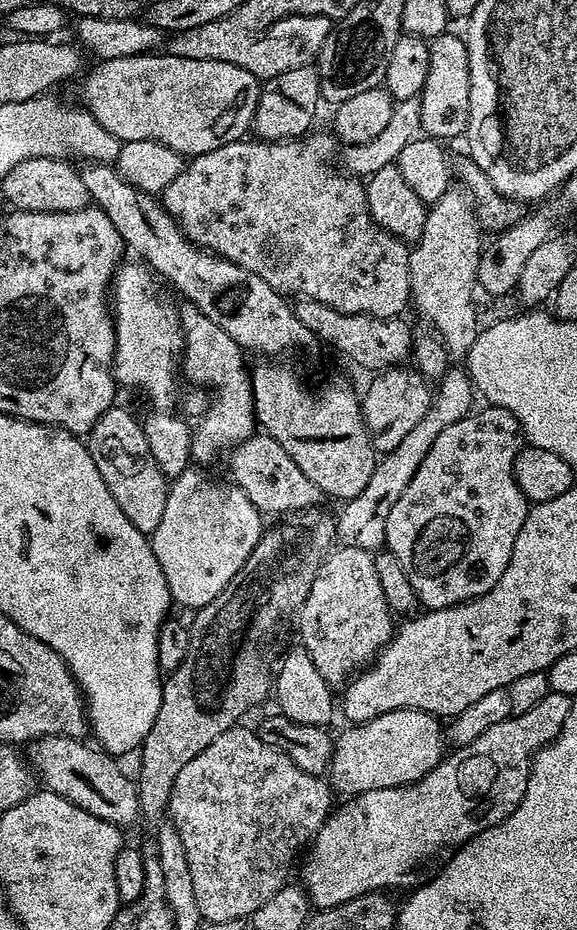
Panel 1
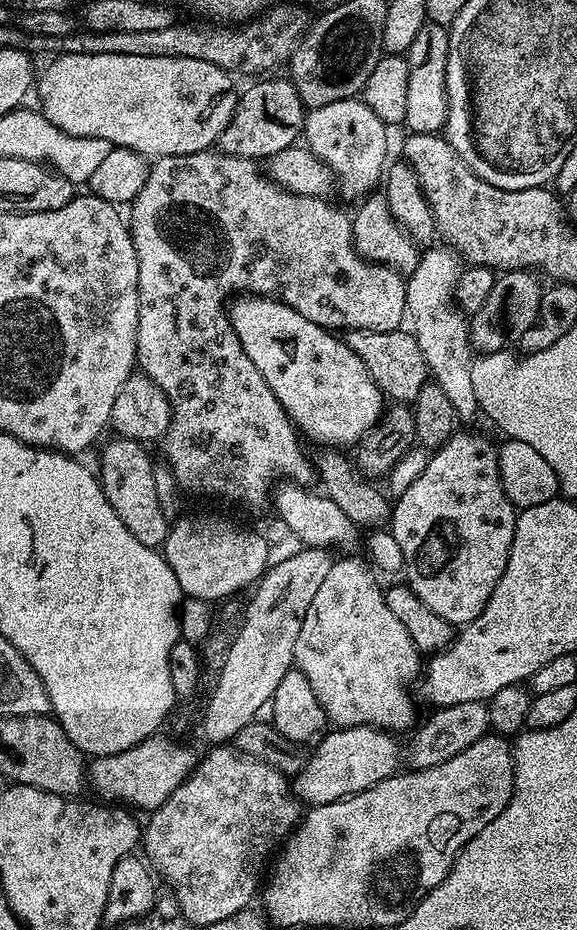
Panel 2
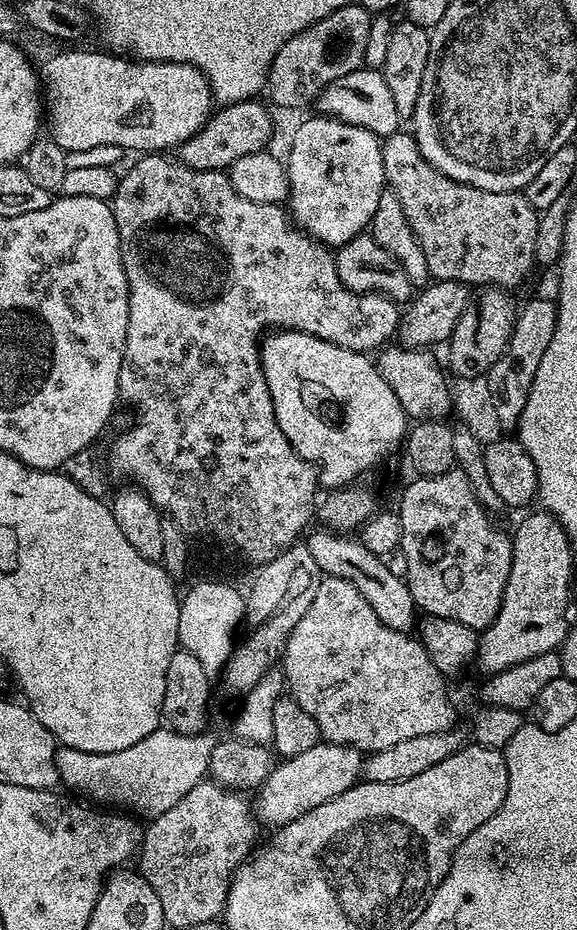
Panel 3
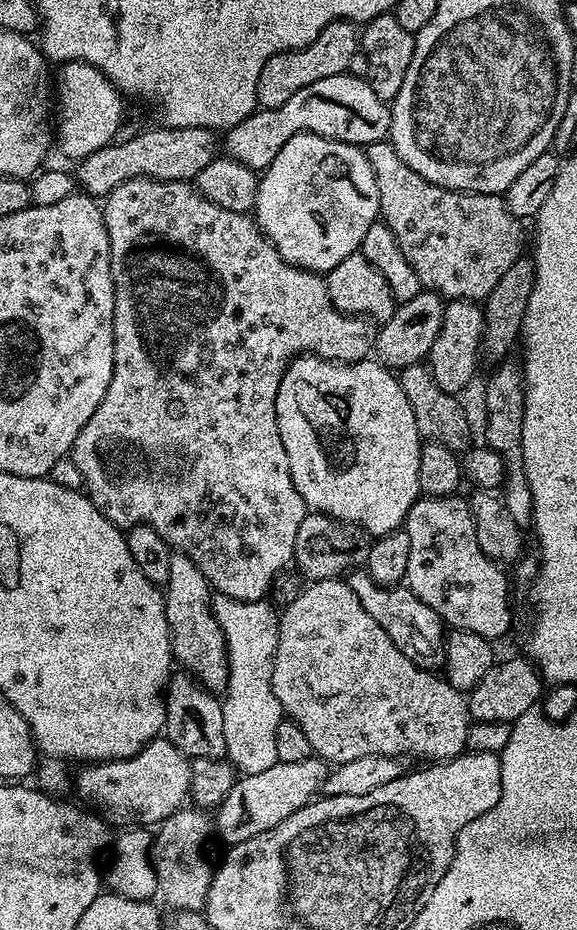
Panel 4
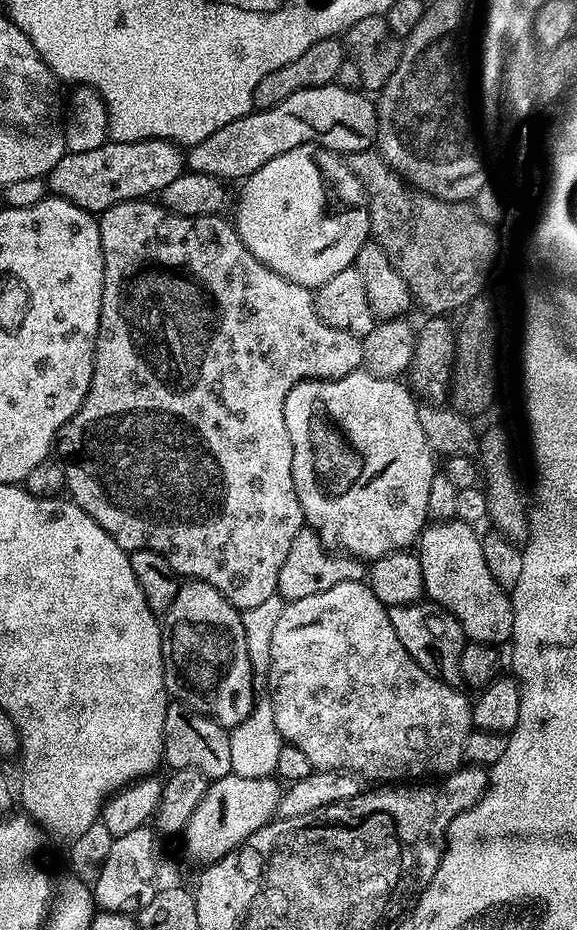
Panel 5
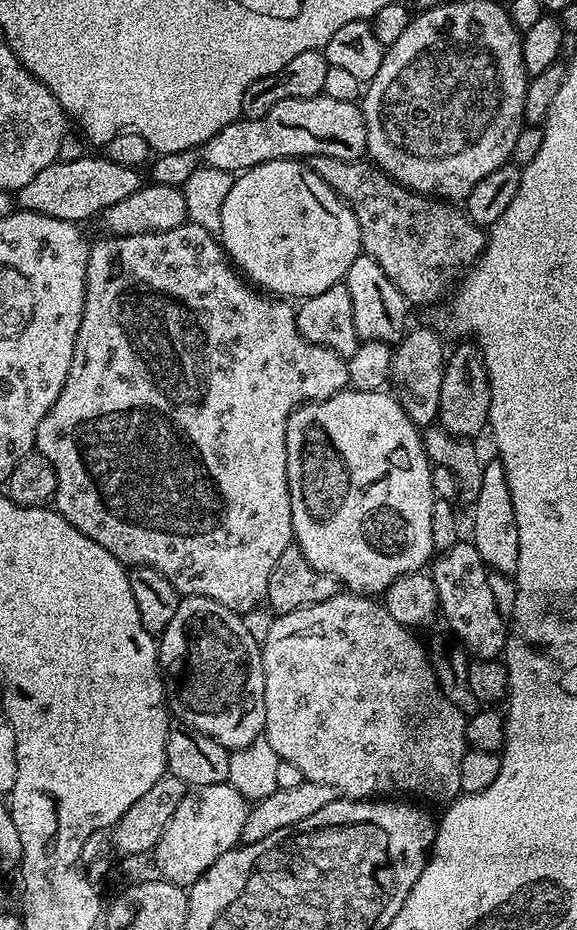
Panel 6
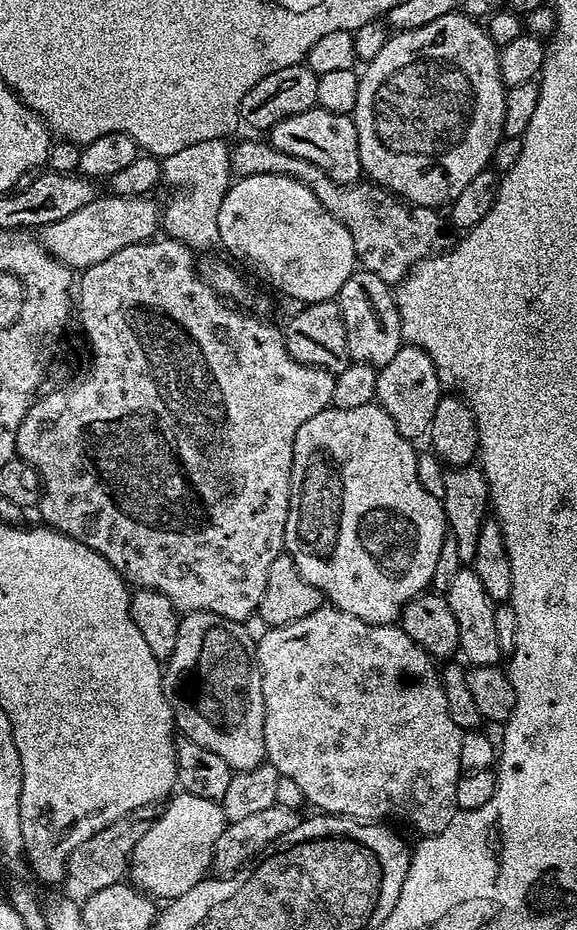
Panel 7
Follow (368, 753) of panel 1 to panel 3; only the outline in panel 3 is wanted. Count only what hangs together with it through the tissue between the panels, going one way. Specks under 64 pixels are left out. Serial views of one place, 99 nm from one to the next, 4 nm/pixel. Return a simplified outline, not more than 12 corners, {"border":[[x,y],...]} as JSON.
{"border":[[357,748],[281,759],[255,793],[261,825],[289,824],[361,780]]}

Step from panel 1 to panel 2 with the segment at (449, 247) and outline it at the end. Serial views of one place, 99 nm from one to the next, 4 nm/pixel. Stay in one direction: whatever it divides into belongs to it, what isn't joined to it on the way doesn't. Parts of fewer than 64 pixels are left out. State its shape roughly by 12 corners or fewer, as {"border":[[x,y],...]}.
{"border":[[446,246],[407,277],[407,315],[457,415],[476,412],[464,266]]}

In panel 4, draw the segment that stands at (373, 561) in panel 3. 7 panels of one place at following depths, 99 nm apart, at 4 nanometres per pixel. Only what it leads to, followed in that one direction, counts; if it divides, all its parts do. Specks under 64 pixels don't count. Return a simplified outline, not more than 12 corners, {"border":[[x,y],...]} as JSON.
{"border":[[347,573],[362,610],[419,668],[443,669],[446,625],[407,586]]}

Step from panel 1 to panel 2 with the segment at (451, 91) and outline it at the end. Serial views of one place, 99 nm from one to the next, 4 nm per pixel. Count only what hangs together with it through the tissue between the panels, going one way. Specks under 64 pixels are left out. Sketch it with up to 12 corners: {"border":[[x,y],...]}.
{"border":[[426,22],[410,44],[409,133],[448,120],[448,28]]}

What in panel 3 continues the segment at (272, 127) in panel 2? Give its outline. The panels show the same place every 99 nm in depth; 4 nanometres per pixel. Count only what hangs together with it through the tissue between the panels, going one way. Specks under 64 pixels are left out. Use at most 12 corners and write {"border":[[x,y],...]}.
{"border":[[269,105],[217,107],[179,145],[180,163],[219,172],[261,151]]}

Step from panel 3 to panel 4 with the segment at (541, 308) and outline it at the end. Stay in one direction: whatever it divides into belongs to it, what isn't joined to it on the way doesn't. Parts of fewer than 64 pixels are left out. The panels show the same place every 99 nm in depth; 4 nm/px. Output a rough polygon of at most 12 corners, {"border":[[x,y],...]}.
{"border":[[497,363],[484,385],[482,440],[504,460],[502,499],[533,527],[524,473],[524,369]]}

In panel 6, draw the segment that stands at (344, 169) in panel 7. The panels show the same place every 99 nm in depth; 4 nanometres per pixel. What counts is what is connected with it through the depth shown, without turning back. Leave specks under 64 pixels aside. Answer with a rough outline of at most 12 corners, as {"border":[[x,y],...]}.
{"border":[[278,102],[202,146],[239,174],[271,160],[368,151],[357,102]]}

